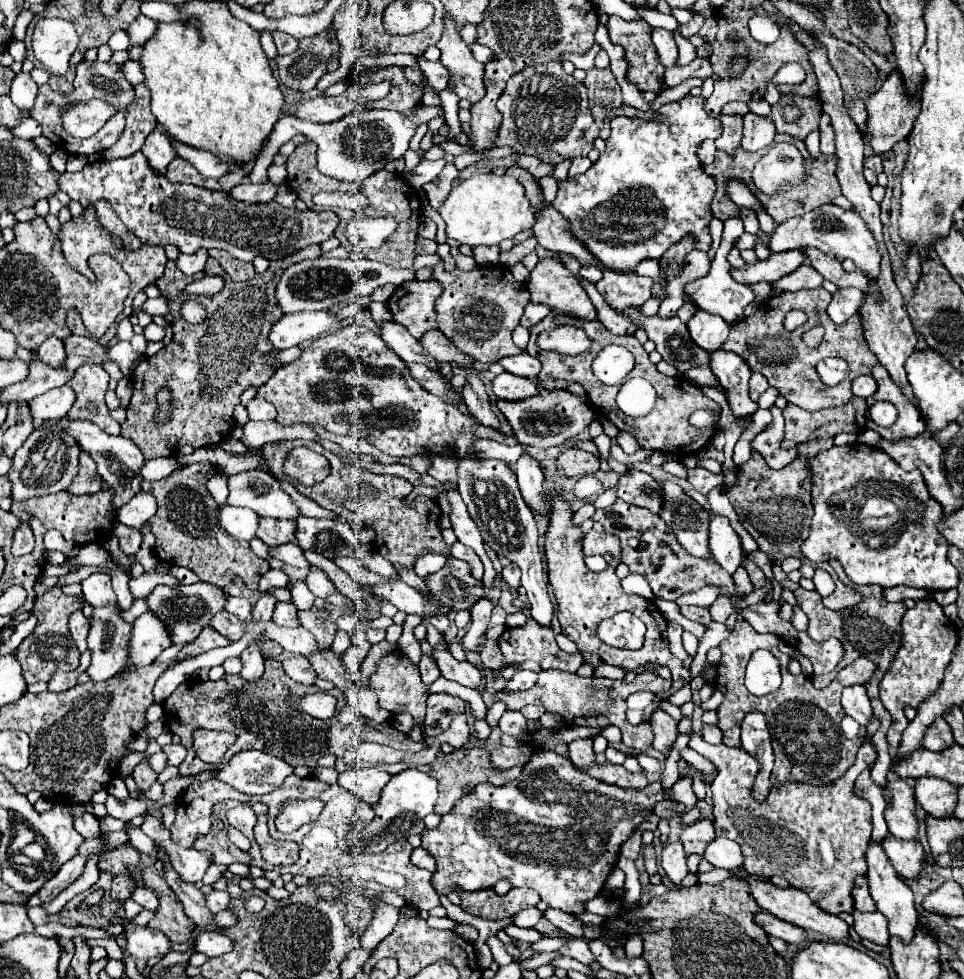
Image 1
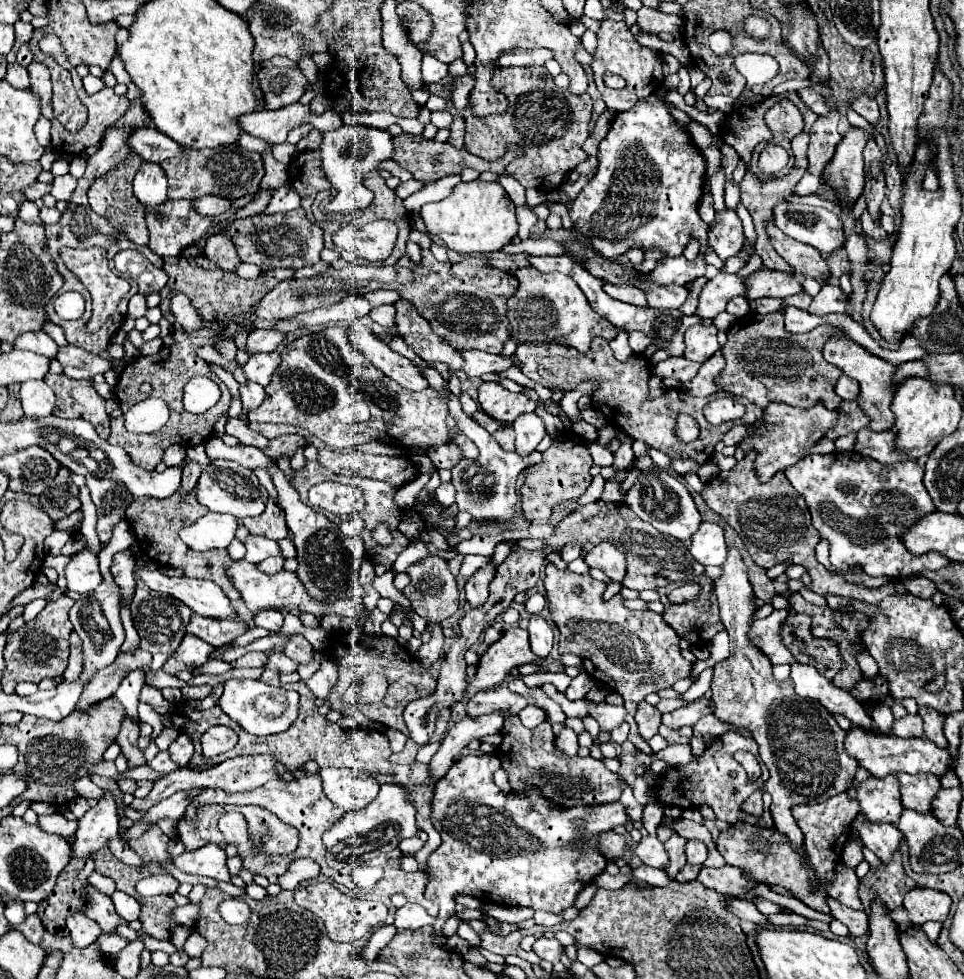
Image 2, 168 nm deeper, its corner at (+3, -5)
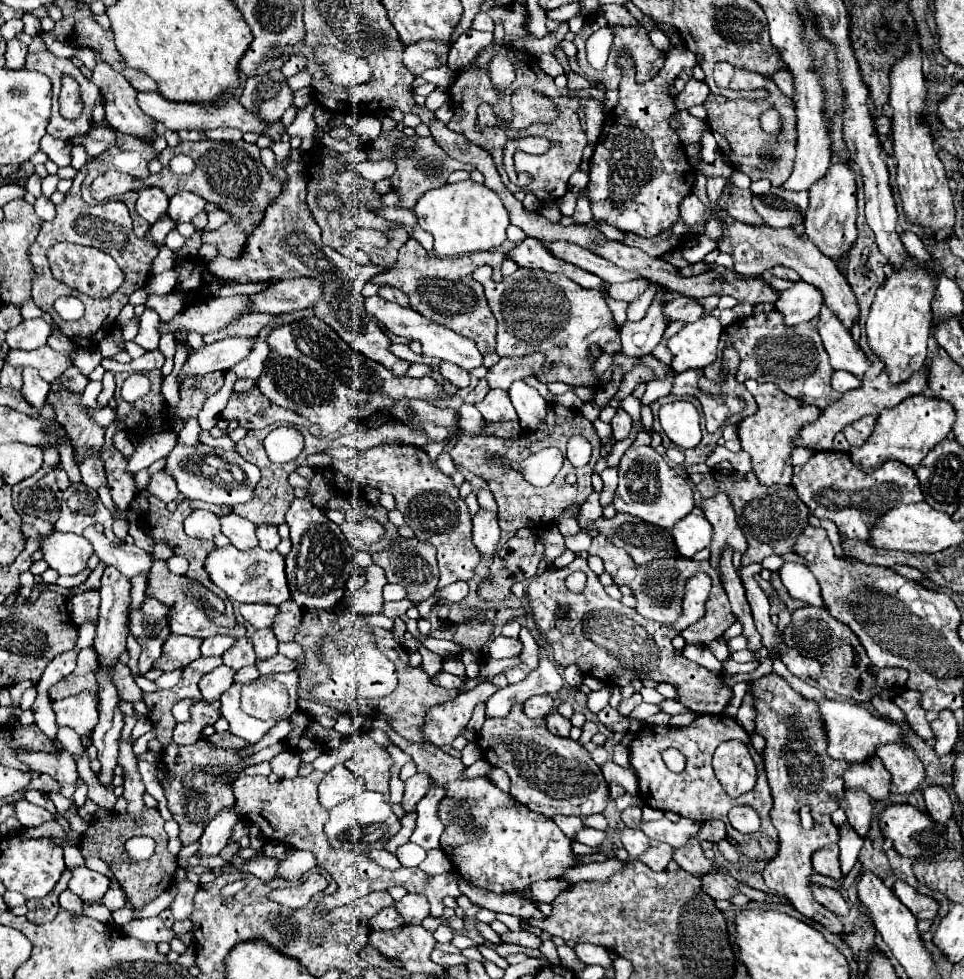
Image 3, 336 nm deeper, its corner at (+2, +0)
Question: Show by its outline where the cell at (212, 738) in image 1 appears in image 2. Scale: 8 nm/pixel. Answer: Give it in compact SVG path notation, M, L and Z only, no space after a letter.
M214 725L200 737L200 743L202 743L204 759L212 759L212 757L216 757L220 753L226 753L226 751L234 749L236 743L238 743L238 735L230 727Z

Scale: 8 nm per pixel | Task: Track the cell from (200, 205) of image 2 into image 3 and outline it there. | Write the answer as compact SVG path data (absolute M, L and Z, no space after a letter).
M181 192L169 198L169 216L175 222L191 222L193 216L197 216L205 208L205 200L191 192Z

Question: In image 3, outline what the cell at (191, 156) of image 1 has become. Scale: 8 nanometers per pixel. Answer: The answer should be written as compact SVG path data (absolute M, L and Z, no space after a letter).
M99 126L99 128L91 128L87 134L83 134L79 138L71 138L69 142L73 146L83 146L87 156L97 156L97 154L109 150L117 142L117 136L115 136L113 128Z

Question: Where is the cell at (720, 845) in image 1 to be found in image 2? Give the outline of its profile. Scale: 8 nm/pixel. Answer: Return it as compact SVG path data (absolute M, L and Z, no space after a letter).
M688 841L686 857L688 857L690 865L704 865L704 861L708 857L708 847L702 841Z

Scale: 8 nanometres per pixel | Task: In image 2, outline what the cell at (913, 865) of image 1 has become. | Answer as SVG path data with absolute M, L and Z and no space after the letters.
M858 815L852 825L858 829L864 845L876 853L882 863L890 863L890 859L900 851L902 833L898 827L886 823L870 823L862 815Z

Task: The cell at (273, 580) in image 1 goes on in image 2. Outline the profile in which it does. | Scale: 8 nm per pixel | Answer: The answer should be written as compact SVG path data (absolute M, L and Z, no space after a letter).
M280 555L278 557L270 557L270 559L262 561L262 563L258 563L258 569L266 571L266 575L274 575L274 573L284 569L284 559Z

